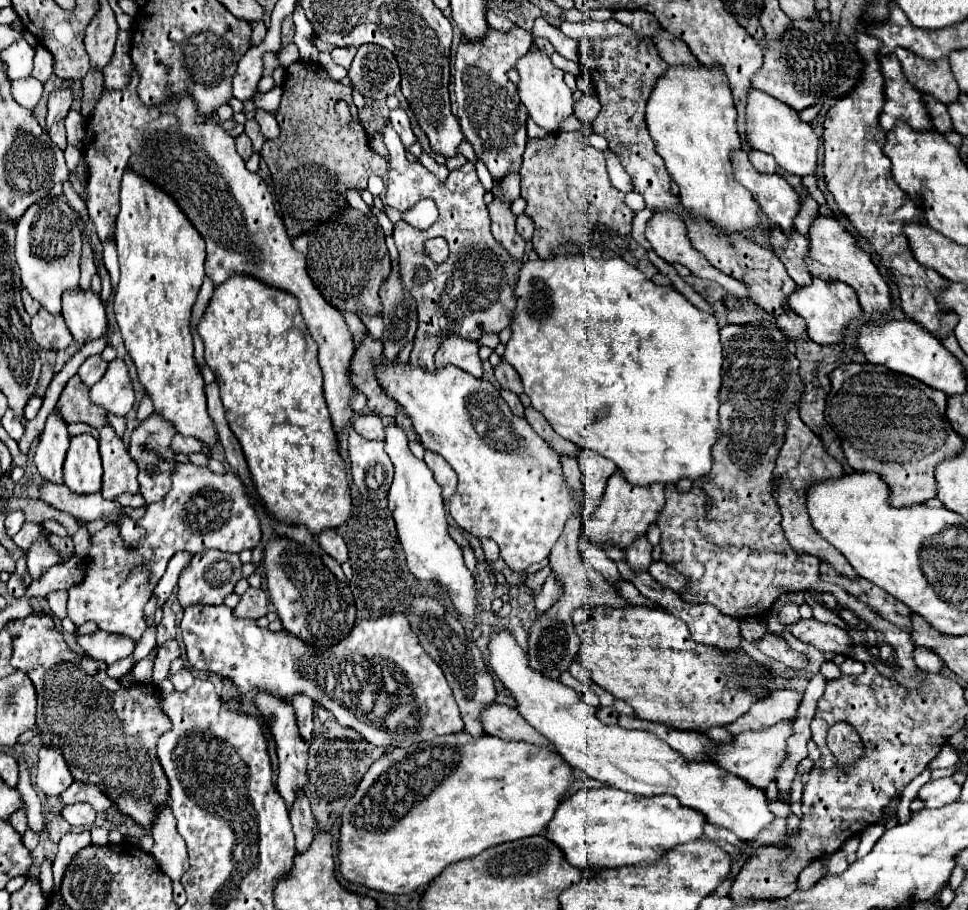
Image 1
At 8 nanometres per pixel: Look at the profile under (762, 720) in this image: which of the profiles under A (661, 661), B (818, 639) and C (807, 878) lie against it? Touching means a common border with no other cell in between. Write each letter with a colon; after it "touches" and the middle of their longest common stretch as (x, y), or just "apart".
A: touches (749, 709)
B: apart
C: apart

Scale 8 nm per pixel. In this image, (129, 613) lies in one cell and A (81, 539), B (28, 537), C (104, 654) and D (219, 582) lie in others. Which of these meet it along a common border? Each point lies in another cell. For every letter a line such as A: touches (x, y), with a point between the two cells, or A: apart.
A: touches (89, 549)
B: apart
C: touches (118, 633)
D: touches (215, 550)

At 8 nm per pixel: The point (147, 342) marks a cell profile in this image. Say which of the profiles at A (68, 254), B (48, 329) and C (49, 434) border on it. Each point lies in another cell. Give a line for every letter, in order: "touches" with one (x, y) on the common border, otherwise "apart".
A: apart
B: apart
C: apart

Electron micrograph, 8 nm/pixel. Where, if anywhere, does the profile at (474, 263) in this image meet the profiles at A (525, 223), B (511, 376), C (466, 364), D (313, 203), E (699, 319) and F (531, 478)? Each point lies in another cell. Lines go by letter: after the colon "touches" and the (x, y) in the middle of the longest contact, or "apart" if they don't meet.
A: apart
B: apart
C: touches (448, 336)
D: touches (387, 167)
E: touches (515, 295)
F: touches (420, 367)

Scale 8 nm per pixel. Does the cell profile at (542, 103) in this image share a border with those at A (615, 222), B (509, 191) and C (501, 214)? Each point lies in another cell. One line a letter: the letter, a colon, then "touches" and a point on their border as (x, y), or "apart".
A: touches (556, 134)
B: apart
C: apart

